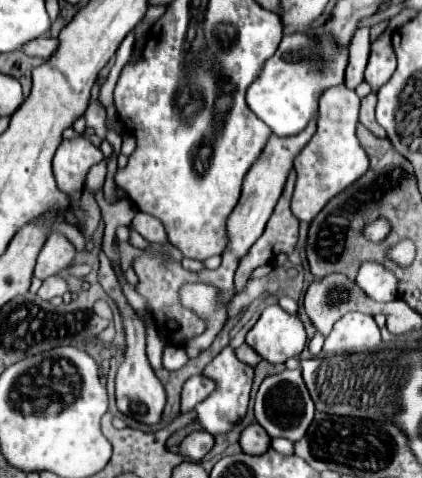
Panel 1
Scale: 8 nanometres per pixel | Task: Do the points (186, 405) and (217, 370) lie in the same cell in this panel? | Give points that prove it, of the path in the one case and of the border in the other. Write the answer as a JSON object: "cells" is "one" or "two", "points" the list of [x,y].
{"cells":"two","points":[[194,410],[195,405],[203,401],[203,399],[206,399],[215,390],[216,387],[216,383],[212,379],[209,379],[209,377],[203,374]]}

